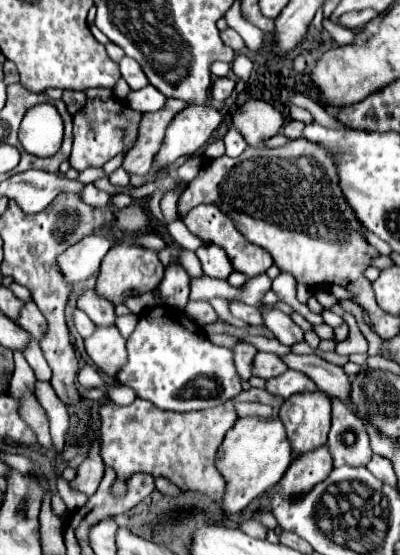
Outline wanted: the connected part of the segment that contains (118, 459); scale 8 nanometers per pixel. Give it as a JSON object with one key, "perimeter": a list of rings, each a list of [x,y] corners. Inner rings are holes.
{"perimeter":[[[248,389],[218,407],[206,411],[160,411],[144,399],[136,399],[132,405],[120,407],[106,403],[100,407],[98,415],[102,421],[102,449],[100,455],[108,467],[116,471],[116,481],[112,485],[112,497],[120,499],[126,495],[126,481],[134,473],[150,473],[154,477],[162,475],[176,483],[182,491],[198,491],[212,501],[220,501],[224,495],[226,481],[214,467],[216,449],[220,447],[224,435],[236,423],[236,403],[238,401],[258,401],[266,405],[280,405],[280,397],[272,397],[266,389]]]}

